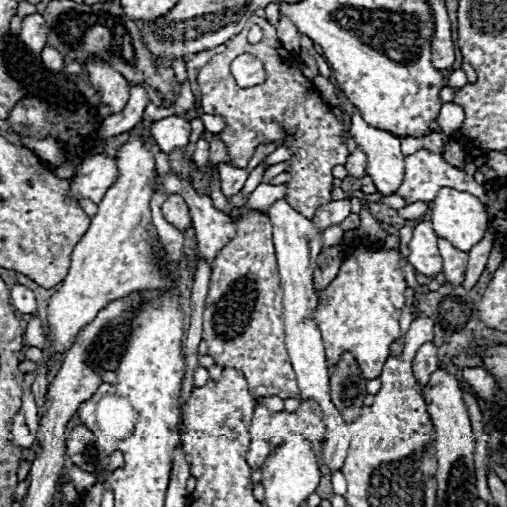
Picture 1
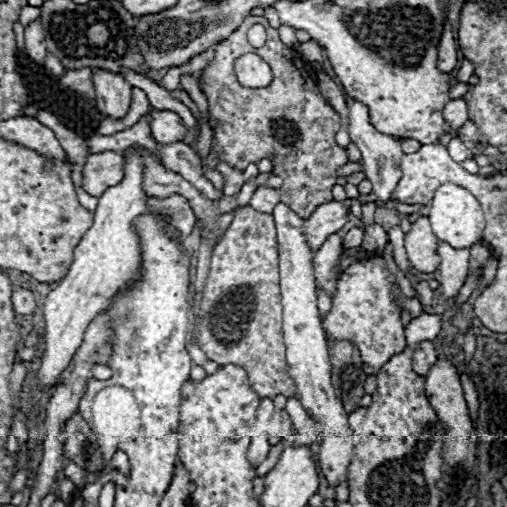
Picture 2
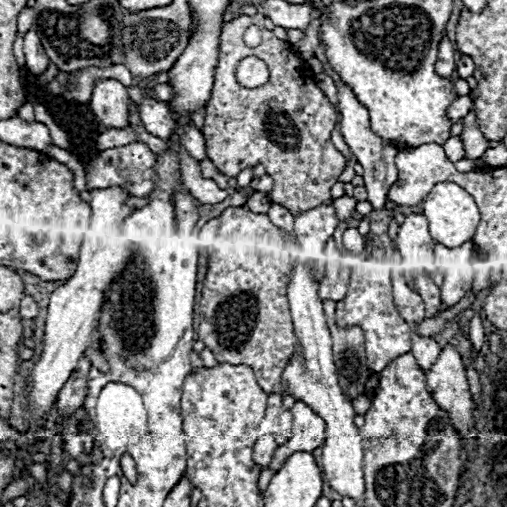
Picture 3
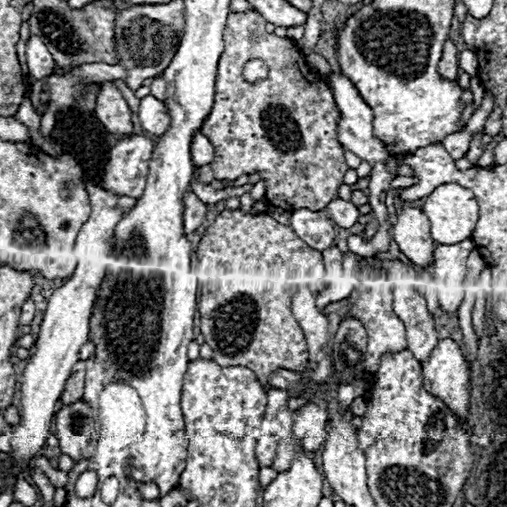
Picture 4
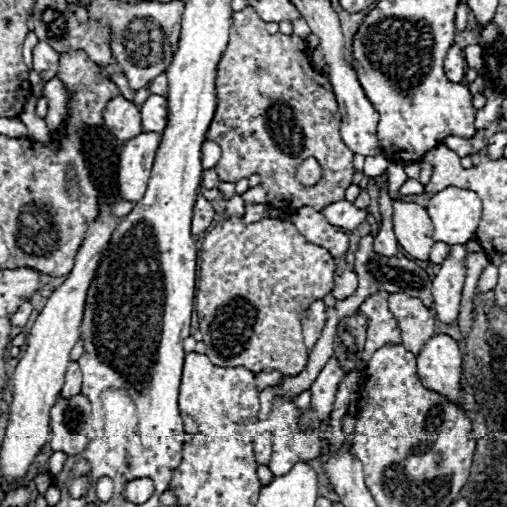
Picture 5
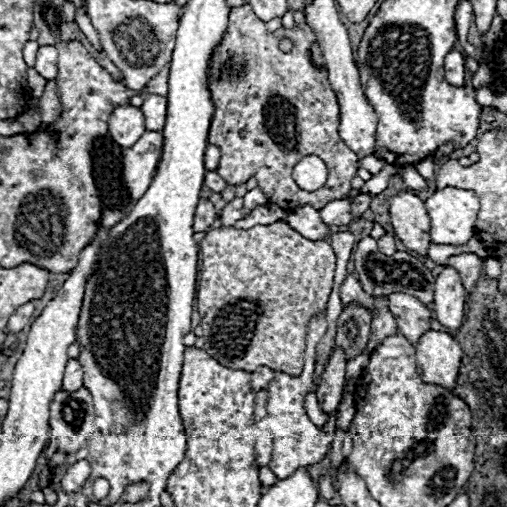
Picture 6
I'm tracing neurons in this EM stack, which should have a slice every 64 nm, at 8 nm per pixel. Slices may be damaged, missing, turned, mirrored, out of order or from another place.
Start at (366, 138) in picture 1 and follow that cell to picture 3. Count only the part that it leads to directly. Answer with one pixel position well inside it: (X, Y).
(376, 156)

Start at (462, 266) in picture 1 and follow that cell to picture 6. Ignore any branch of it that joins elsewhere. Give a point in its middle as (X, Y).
(449, 304)

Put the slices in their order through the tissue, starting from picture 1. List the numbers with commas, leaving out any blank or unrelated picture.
1, 2, 3, 4, 5, 6

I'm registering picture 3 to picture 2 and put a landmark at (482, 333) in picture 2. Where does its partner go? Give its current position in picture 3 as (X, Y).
(487, 333)

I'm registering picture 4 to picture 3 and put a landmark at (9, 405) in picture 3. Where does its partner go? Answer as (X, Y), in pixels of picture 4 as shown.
(8, 405)

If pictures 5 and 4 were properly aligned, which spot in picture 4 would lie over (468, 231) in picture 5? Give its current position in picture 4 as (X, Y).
(464, 231)

